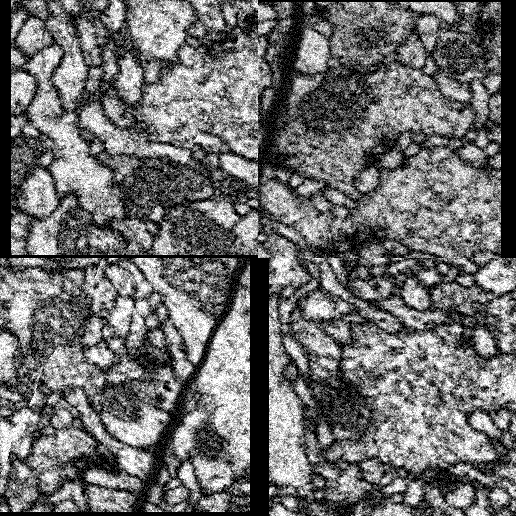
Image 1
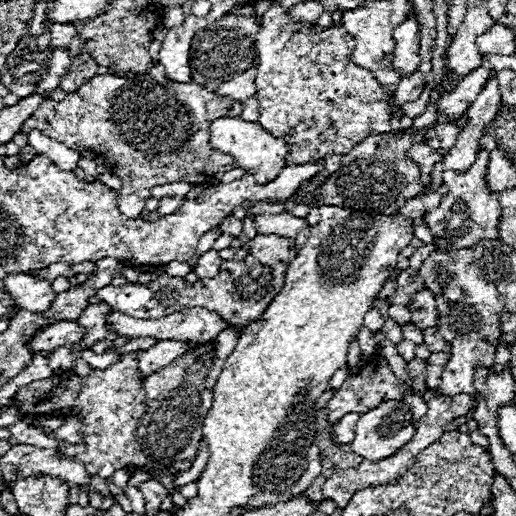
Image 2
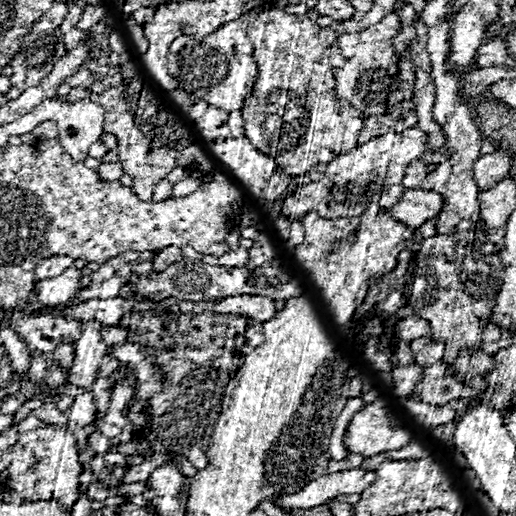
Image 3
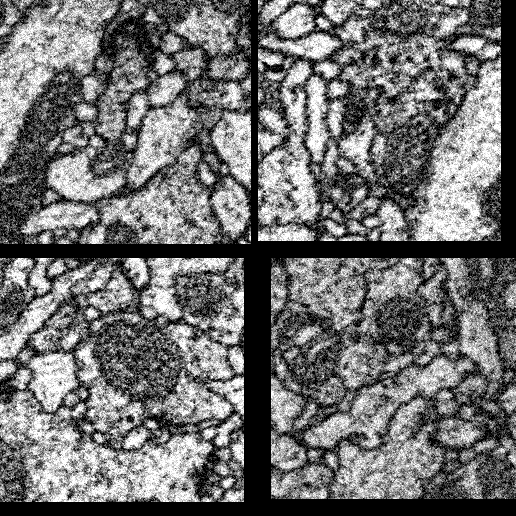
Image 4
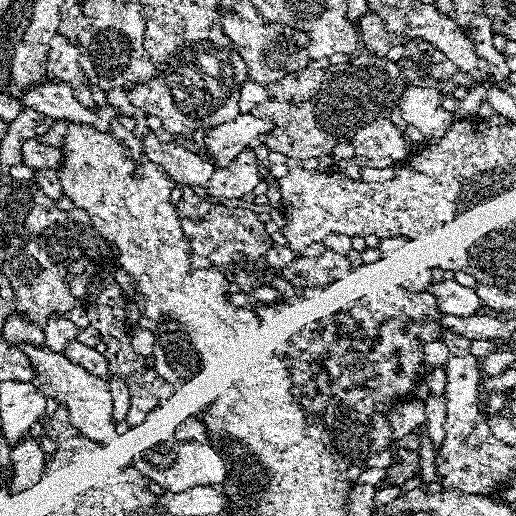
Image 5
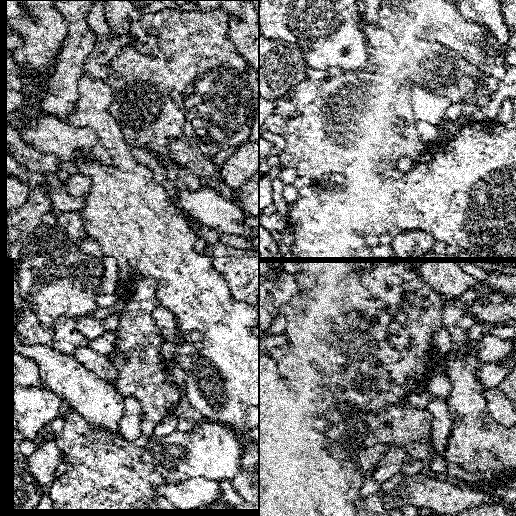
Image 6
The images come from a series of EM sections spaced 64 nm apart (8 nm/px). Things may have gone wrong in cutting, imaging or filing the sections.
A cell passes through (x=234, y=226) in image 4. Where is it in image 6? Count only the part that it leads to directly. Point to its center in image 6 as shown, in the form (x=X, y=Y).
(x=43, y=463)

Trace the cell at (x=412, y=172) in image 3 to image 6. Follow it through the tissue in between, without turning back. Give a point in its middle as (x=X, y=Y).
(x=77, y=185)

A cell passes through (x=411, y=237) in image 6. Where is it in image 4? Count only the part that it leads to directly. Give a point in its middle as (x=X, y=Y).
(x=342, y=4)

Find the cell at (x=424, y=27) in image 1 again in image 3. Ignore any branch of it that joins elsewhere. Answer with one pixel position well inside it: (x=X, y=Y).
(x=91, y=15)

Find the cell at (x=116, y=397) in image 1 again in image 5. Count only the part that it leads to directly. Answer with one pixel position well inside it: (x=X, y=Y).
(x=177, y=465)

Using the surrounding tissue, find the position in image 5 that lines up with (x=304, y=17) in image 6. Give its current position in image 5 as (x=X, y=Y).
(x=301, y=8)

